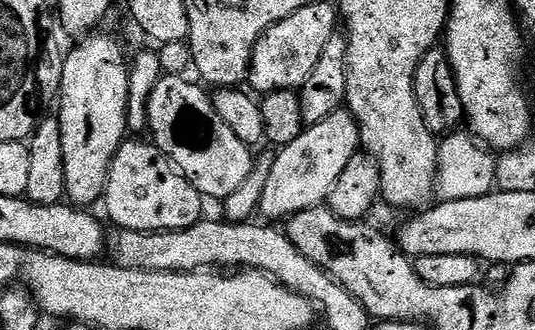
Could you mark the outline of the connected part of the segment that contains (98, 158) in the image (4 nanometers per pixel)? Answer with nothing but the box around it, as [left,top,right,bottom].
[58,33,130,209]

